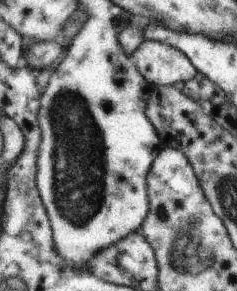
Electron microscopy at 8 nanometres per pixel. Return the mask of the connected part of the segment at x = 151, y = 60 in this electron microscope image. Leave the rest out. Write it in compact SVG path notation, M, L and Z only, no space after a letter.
M145 41L134 58L152 86L188 83L200 73L190 56L169 42Z

